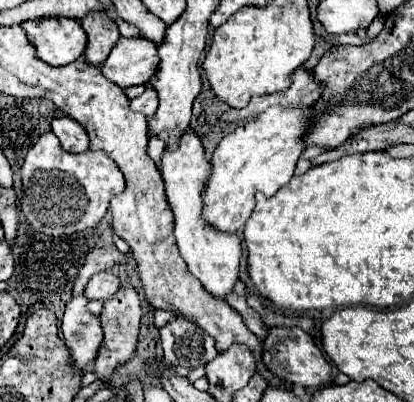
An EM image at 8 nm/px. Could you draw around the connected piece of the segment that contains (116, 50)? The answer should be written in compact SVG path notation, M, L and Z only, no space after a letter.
M121 37L101 65L101 71L121 89L127 89L149 83L157 73L157 63L157 45L153 41L145 37Z

